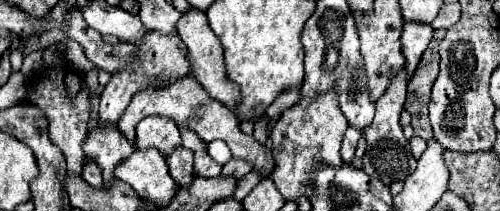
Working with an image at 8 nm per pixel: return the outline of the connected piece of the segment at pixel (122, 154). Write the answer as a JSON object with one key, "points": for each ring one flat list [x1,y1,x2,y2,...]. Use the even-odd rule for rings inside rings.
{"points":[[95,126,93,130,89,130,83,144,85,158,93,158,101,166,105,184,111,184,115,180,113,168,133,150,133,144,119,132,119,128]]}

